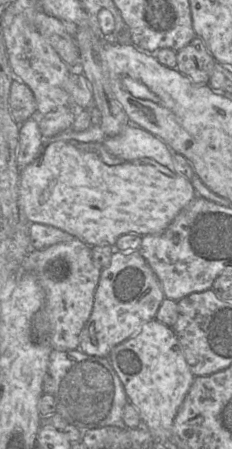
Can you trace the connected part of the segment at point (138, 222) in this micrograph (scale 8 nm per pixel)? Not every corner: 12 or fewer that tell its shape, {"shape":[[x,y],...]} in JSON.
{"shape":[[131,124],[44,138],[27,221],[90,247],[164,231],[197,196]]}

